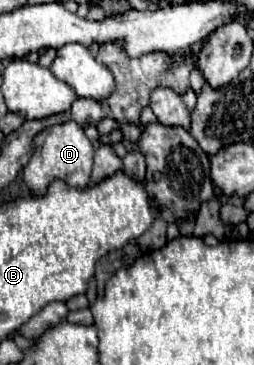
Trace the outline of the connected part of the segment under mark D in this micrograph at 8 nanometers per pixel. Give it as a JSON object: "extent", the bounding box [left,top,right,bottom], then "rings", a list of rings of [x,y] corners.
{"extent":[23,121,95,197],"rings":[[[75,121],[49,127],[37,135],[35,153],[29,159],[29,163],[23,167],[23,181],[29,187],[29,191],[35,191],[33,195],[39,195],[39,197],[47,193],[47,187],[55,179],[61,179],[69,183],[71,187],[83,191],[89,187],[91,169],[93,169],[93,153],[95,153],[93,143],[87,139],[83,129]]]}

